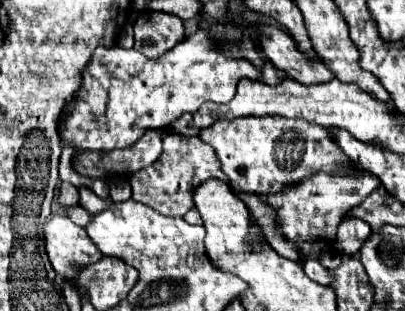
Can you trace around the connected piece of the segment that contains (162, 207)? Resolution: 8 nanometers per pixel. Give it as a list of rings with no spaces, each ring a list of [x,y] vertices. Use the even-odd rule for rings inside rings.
[[[165,131],[161,157],[149,167],[133,173],[129,181],[135,201],[149,205],[161,215],[183,217],[185,211],[193,207],[193,189],[203,181],[207,181],[209,177],[225,181],[225,175],[221,175],[221,167],[217,167],[217,159],[213,159],[213,149],[201,143],[201,139],[197,137],[185,137],[181,133]]]

